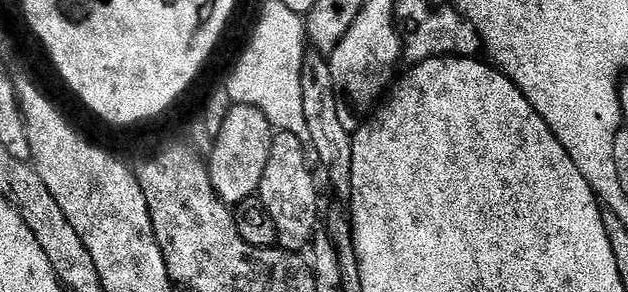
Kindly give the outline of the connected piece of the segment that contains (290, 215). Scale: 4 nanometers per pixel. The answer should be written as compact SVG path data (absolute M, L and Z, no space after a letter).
M278 131L272 141L272 153L268 153L268 165L258 186L257 198L261 199L264 209L268 209L276 225L277 246L284 251L305 252L319 230L318 187L314 184L313 173L300 137L291 131Z

